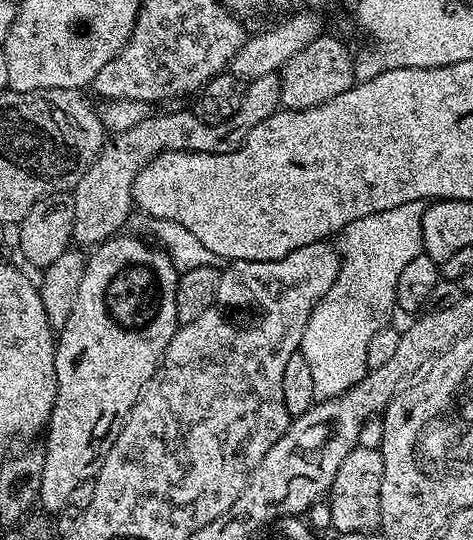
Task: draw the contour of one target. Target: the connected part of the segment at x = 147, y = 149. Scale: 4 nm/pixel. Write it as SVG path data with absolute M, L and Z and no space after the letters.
M277 72L259 76L245 86L242 107L234 111L234 115L225 121L206 123L199 112L188 109L176 109L173 113L153 112L151 117L142 119L138 127L130 127L130 131L113 133L105 140L102 151L94 163L90 163L90 171L78 179L76 188L71 190L74 199L74 231L72 240L77 246L95 247L103 245L109 237L115 237L134 213L132 204L132 188L134 179L158 155L170 151L186 151L187 153L229 153L239 147L246 135L263 119L279 110L281 99L281 81Z

